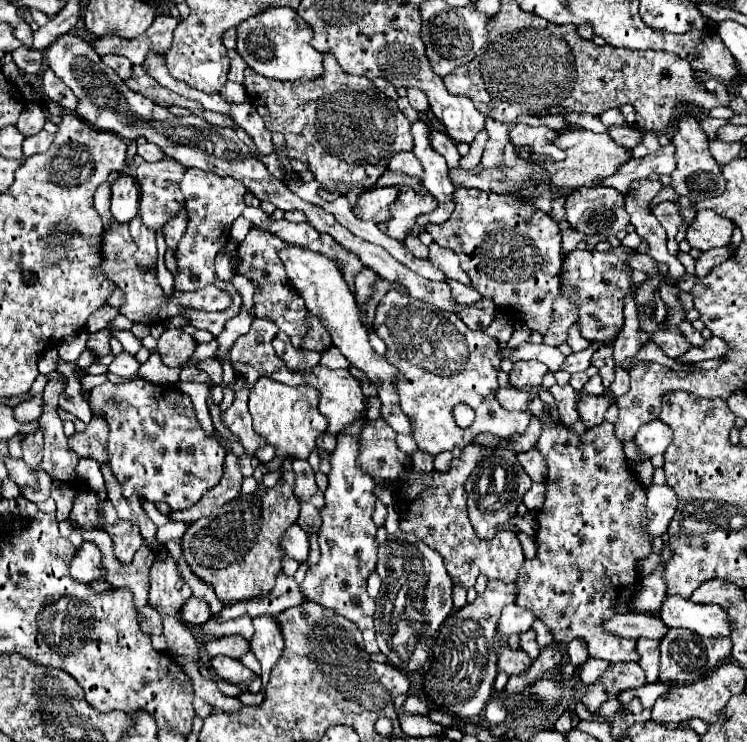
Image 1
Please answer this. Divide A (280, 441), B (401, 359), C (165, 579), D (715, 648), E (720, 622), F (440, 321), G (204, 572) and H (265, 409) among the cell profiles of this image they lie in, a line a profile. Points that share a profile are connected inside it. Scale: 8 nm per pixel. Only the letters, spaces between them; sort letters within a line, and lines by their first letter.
A H
B F
C
D
E
G

